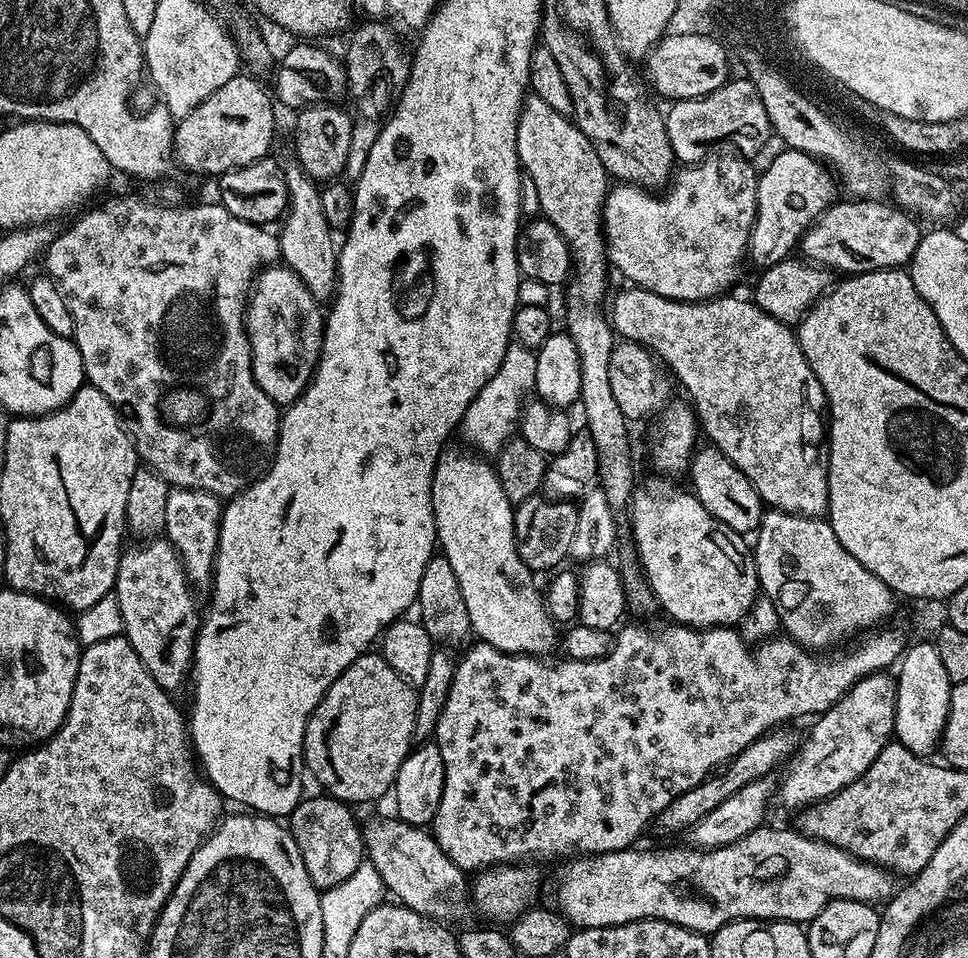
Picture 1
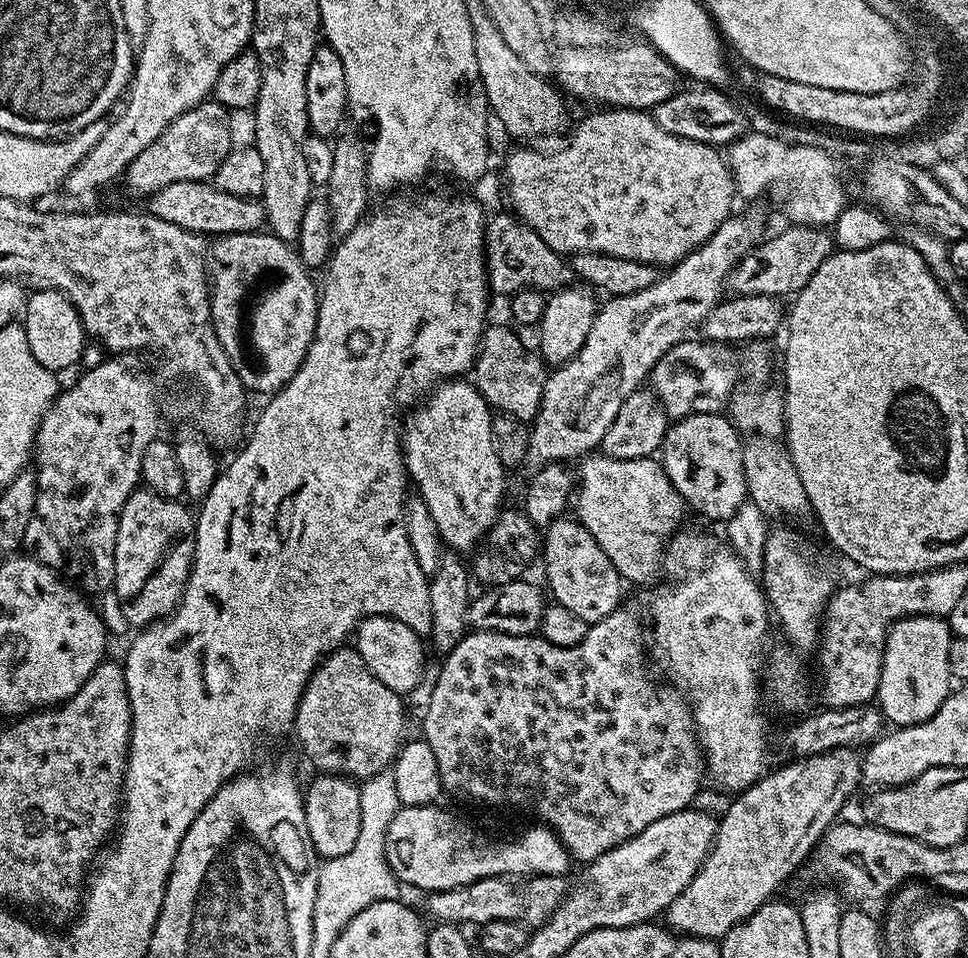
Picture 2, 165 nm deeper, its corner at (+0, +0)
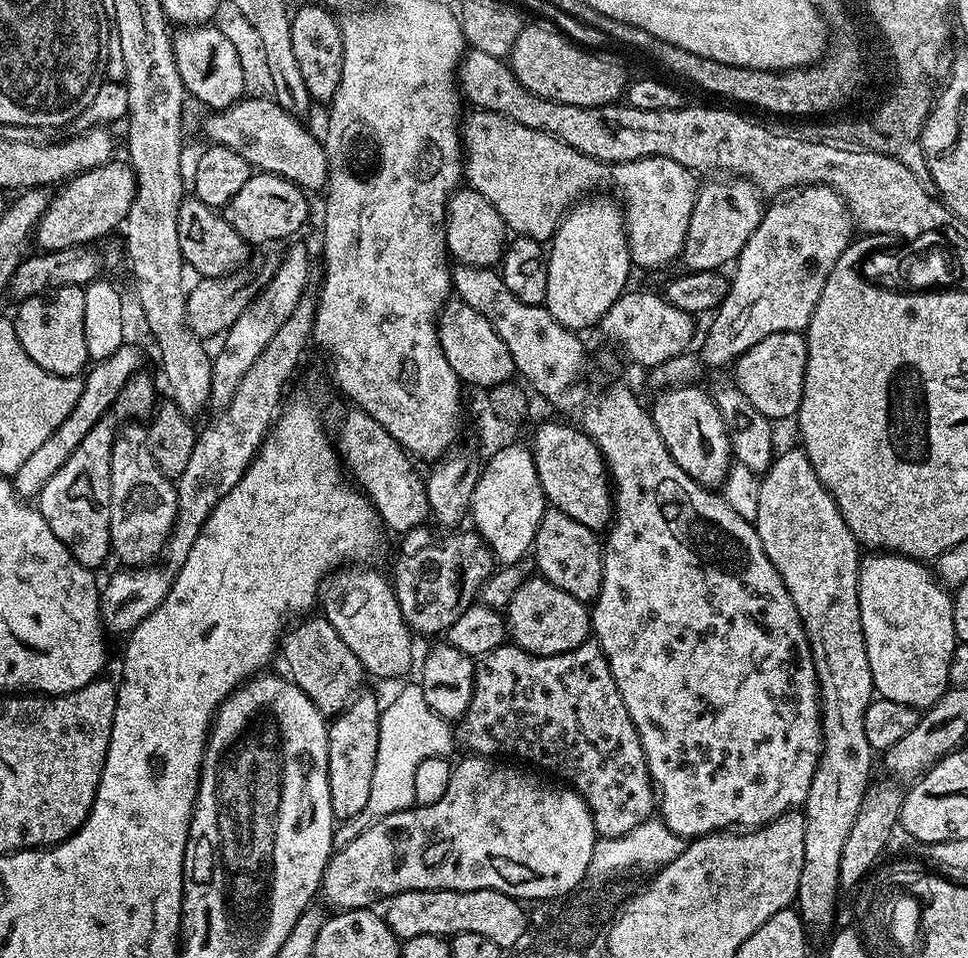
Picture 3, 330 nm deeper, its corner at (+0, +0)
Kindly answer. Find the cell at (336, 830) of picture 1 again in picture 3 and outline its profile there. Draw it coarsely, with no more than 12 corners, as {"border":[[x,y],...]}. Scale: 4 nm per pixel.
{"border":[[363,692],[328,725],[330,806],[370,798],[382,704]]}

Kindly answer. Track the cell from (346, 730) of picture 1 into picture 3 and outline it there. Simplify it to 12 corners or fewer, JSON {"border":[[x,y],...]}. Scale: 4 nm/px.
{"border":[[322,614],[282,637],[292,683],[326,718],[366,679]]}

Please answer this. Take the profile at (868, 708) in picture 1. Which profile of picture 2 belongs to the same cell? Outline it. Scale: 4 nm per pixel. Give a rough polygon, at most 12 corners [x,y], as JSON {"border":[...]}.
{"border":[[850,748],[735,797],[667,927],[719,941],[807,861],[861,787]]}

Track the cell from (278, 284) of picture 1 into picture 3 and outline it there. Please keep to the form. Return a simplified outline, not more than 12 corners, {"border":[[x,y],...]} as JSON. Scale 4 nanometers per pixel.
{"border":[[195,198],[178,210],[184,263],[204,278],[245,267],[249,245]]}

